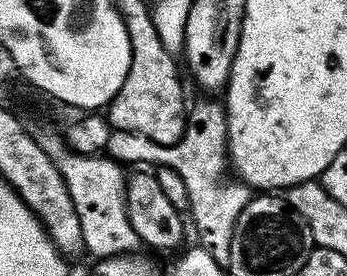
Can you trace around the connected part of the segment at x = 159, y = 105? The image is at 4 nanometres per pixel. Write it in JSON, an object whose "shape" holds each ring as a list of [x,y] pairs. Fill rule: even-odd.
{"shape":[[[130,16],[126,18],[126,30],[130,34],[130,67],[120,92],[110,101],[109,124],[116,130],[148,136],[156,144],[176,144],[184,136],[186,114],[184,106],[182,110],[182,78],[174,63],[175,55],[160,44],[154,21]]]}

